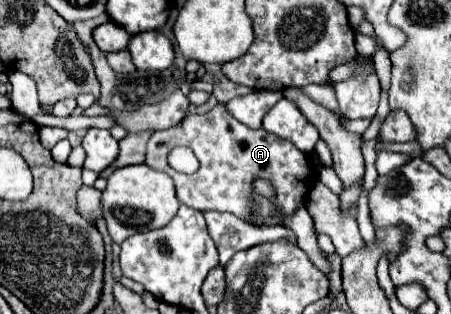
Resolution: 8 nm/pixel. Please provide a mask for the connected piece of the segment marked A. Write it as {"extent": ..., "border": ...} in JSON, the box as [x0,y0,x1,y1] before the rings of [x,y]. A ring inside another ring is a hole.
{"extent":[146,103,316,219],"border":[[[222,103],[210,113],[186,115],[180,125],[156,131],[148,141],[146,165],[156,171],[164,171],[174,179],[180,203],[198,211],[228,211],[240,219],[248,219],[248,209],[252,203],[258,203],[262,217],[268,217],[274,211],[270,201],[252,193],[254,177],[266,177],[274,183],[276,205],[284,213],[292,213],[300,203],[304,203],[310,187],[316,181],[316,171],[310,157],[306,159],[306,155],[294,143],[264,129],[248,129],[244,123],[234,119]],[[174,147],[188,147],[194,151],[200,161],[200,169],[194,175],[178,173],[168,165],[168,153]]]}

